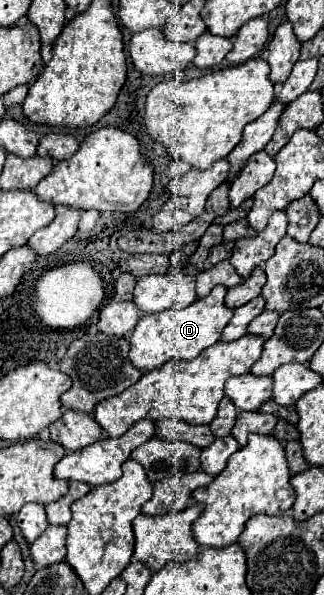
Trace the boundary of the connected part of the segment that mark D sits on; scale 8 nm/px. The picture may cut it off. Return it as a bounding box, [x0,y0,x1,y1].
[130,285,232,373]

